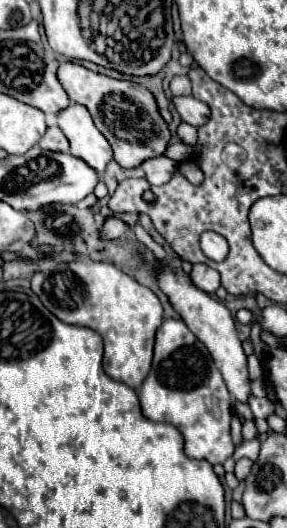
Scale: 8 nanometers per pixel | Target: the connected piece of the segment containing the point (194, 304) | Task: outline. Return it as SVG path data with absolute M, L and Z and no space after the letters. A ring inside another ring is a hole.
M176 258L170 264L162 264L162 272L158 274L158 284L162 288L162 292L170 298L174 310L182 316L182 320L186 322L186 326L192 330L192 334L208 348L208 352L214 358L214 364L218 366L218 370L222 372L224 380L226 380L226 388L230 392L230 396L242 404L248 402L250 398L250 376L248 376L248 356L242 348L242 342L236 334L234 328L234 320L230 316L230 310L218 302L216 298L212 298L210 294L202 292L200 288L196 288L188 276L188 272L182 268L182 260Z

